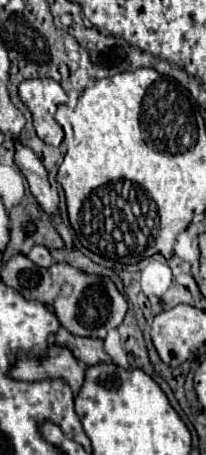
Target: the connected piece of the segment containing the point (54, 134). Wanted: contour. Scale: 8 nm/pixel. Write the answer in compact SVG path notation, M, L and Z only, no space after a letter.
M31 79L21 83L19 99L29 107L33 115L33 125L47 145L59 147L63 141L63 129L55 121L55 111L59 103L67 101L67 93L53 79Z

